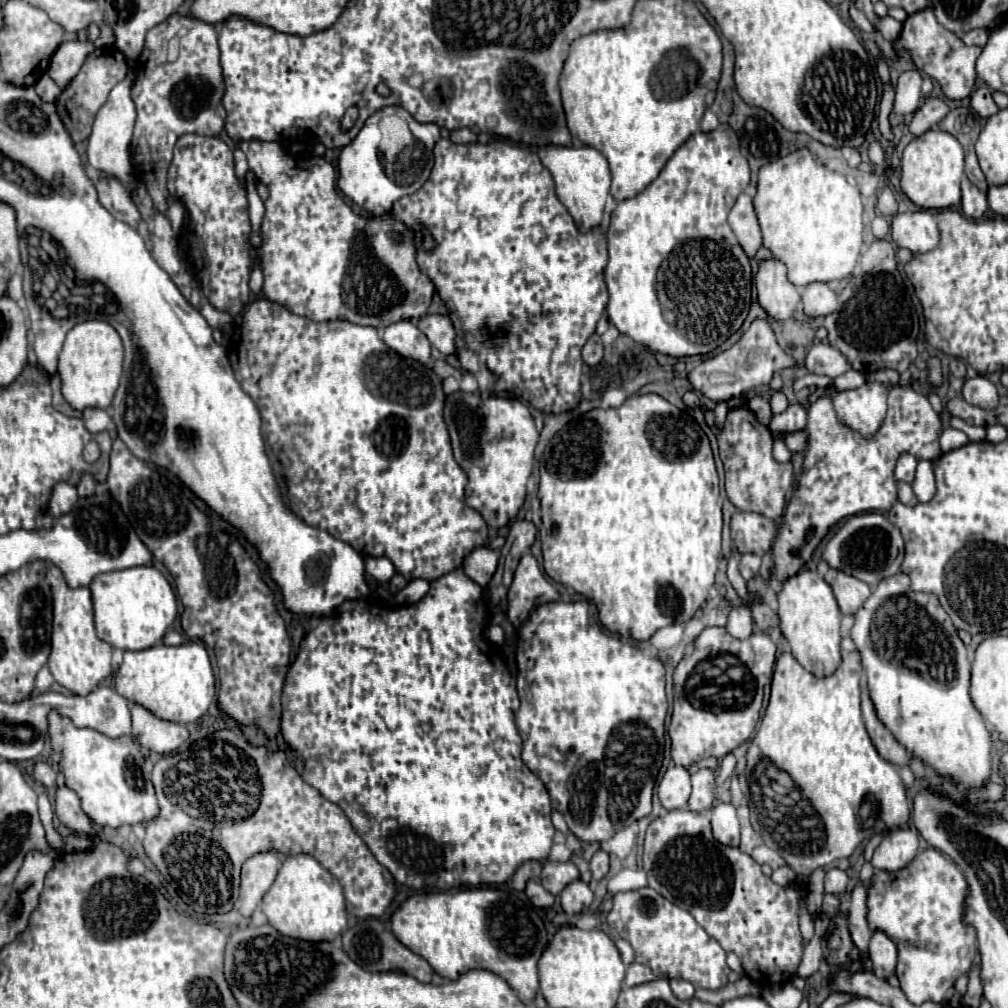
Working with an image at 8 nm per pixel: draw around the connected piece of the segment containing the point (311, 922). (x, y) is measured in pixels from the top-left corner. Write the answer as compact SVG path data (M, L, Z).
M296 854L284 860L272 888L264 894L260 908L280 934L308 942L330 942L346 928L346 904L342 886L310 854Z

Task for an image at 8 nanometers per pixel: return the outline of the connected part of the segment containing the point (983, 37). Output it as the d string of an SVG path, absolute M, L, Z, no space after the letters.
M970 30L968 34L962 36L966 46L984 46L988 40L988 32L986 30Z

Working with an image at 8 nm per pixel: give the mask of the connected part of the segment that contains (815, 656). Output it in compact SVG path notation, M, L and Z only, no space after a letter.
M802 570L794 576L790 576L786 582L782 582L782 590L778 592L778 618L780 618L780 630L782 630L782 636L788 640L790 644L790 650L794 654L794 658L812 674L816 676L828 676L832 674L842 656L840 656L840 610L838 610L838 604L836 604L836 598L830 590L830 586L826 584L826 580L814 572L814 570Z

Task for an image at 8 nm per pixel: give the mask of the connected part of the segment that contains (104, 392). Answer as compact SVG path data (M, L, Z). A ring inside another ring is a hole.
M86 320L76 324L64 340L64 348L58 358L58 374L62 378L62 394L66 402L76 408L108 408L116 394L122 376L124 348L118 332L102 320Z

